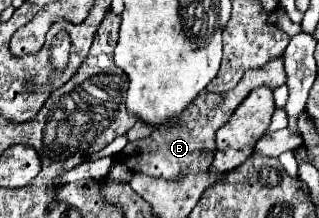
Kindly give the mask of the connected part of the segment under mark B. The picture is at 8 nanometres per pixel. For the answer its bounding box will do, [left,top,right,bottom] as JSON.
[120,58,286,182]

